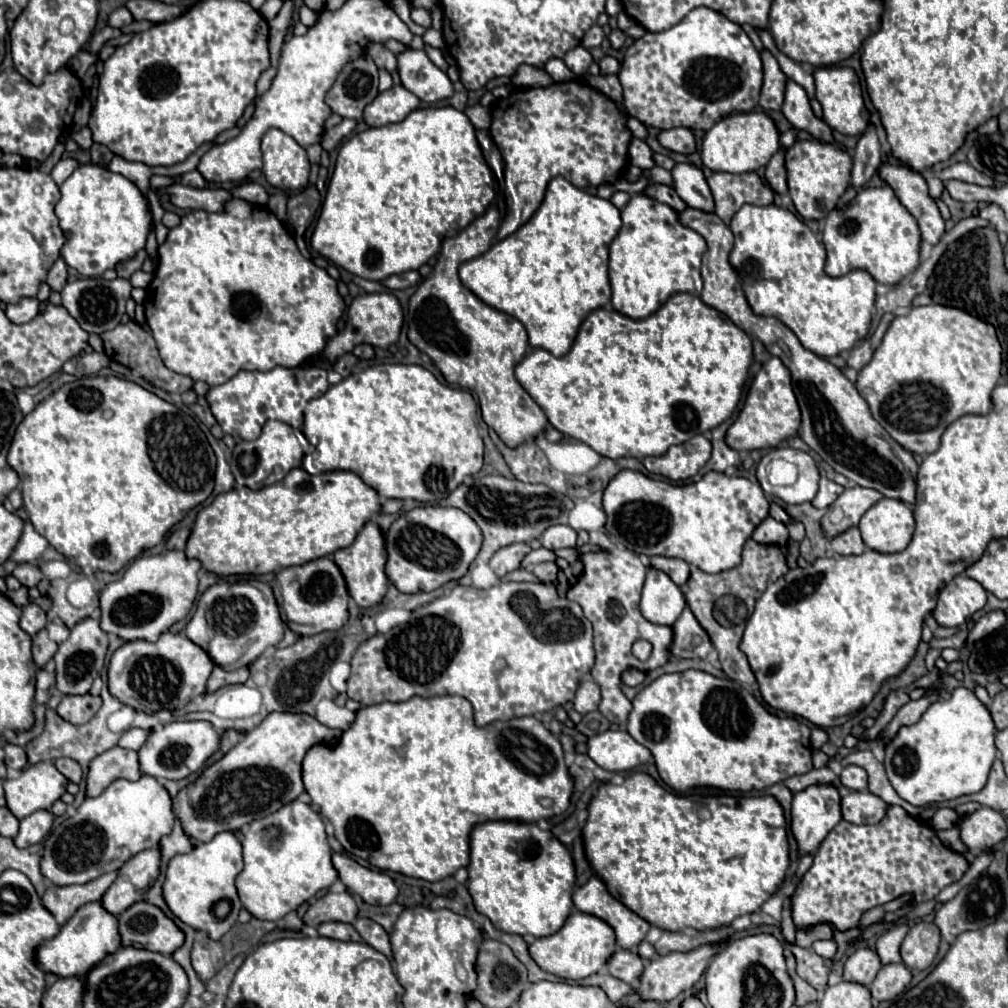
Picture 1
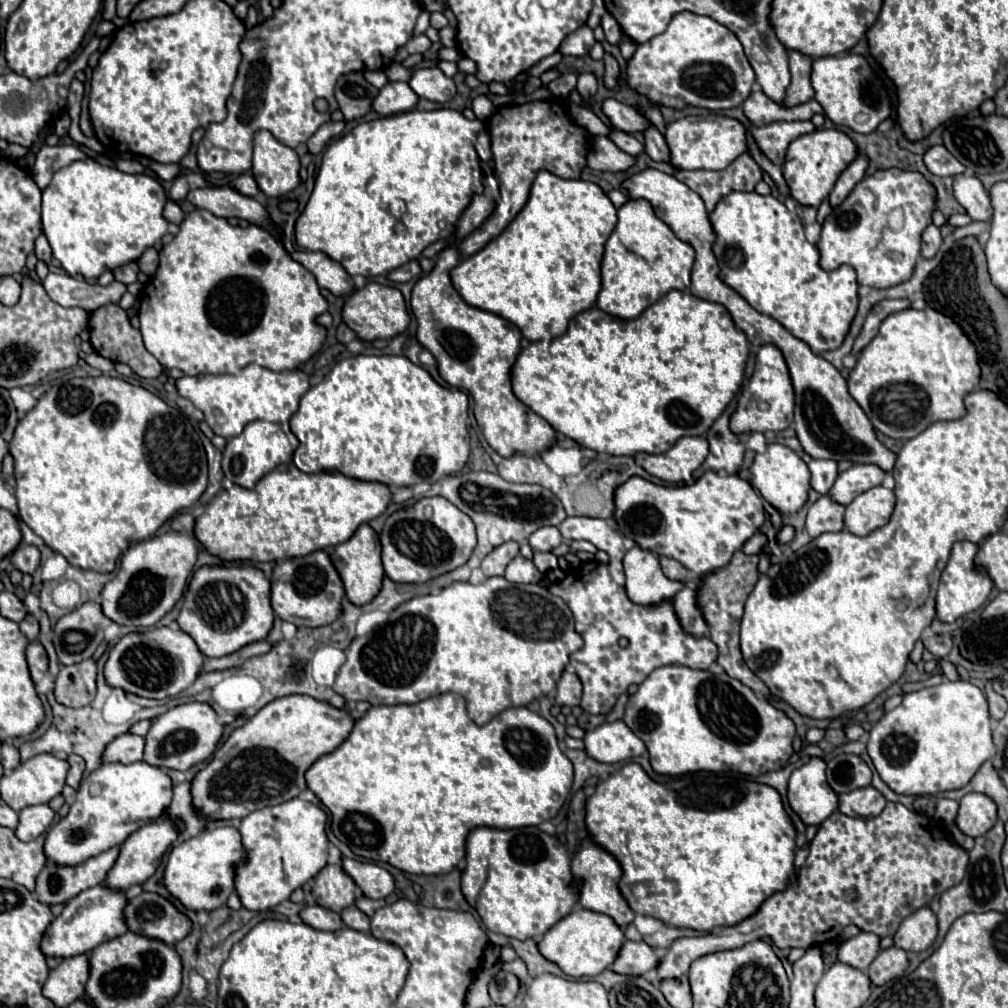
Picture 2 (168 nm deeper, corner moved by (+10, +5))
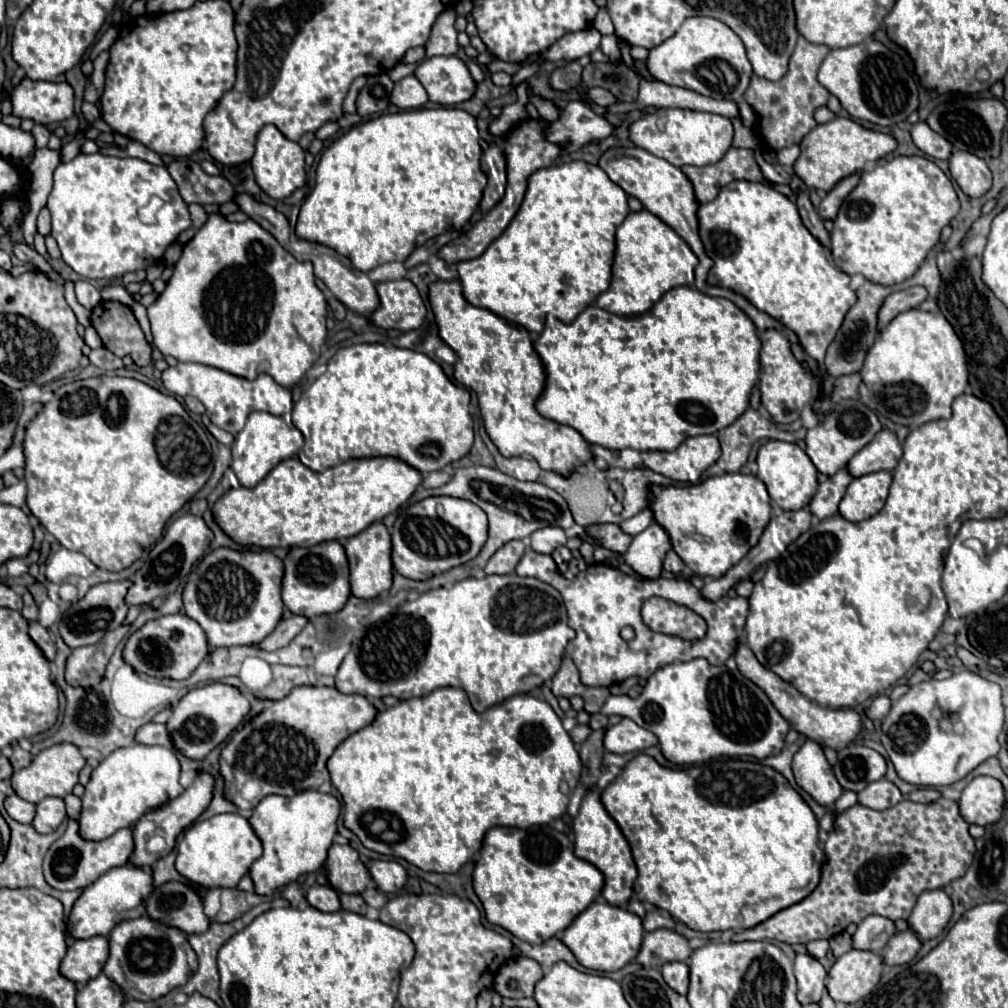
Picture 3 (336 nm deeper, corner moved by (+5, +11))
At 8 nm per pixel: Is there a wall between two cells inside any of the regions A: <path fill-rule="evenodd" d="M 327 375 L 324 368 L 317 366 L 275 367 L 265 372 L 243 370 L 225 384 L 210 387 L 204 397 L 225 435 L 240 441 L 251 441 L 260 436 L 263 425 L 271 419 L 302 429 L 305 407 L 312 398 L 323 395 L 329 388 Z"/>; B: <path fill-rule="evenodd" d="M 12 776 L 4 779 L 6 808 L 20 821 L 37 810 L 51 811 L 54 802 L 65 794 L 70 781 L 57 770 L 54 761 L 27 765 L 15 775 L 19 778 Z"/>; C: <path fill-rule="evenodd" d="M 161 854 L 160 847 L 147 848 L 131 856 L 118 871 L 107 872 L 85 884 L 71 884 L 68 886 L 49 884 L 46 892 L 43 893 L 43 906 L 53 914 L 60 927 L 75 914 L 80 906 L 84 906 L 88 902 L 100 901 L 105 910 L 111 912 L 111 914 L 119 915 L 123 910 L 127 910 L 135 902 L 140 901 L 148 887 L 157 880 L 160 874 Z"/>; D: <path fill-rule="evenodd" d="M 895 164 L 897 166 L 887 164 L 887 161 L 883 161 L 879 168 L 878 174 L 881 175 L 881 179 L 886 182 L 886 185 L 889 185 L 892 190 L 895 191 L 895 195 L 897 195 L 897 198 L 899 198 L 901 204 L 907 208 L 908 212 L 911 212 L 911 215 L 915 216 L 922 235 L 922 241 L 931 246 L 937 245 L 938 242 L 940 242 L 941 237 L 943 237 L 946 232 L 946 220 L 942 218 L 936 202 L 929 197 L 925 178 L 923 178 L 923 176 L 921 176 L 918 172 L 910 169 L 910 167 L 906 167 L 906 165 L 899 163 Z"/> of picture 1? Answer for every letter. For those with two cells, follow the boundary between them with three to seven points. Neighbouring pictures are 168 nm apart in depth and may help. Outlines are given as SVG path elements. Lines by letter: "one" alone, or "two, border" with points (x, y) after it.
A: one
B: one
C: two, border (118, 871), (116, 878), (108, 886), (101, 900)
D: one

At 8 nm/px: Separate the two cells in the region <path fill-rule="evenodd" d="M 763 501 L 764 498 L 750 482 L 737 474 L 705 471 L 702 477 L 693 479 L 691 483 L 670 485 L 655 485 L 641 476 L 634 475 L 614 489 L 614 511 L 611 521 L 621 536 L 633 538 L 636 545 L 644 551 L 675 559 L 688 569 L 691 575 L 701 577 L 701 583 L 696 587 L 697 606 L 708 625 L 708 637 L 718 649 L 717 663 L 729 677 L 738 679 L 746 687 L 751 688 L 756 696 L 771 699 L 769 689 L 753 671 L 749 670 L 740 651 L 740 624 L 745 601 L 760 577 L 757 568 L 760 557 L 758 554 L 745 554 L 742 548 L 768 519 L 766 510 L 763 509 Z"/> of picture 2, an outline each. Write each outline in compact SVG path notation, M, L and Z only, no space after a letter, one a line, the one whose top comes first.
M705 471L702 477L693 479L691 483L670 485L655 485L641 476L634 475L614 489L614 511L611 521L621 536L633 538L636 545L644 551L675 559L688 569L691 575L700 576L728 565L732 555L742 550L746 541L760 530L768 519L766 510L763 509L763 501L764 498L750 482L737 474Z
M739 550L732 555L731 562L722 569L700 575L701 583L696 587L697 606L708 625L708 637L718 649L717 663L723 667L729 677L738 679L746 687L751 688L756 696L771 699L769 689L761 679L757 678L757 675L753 674L753 671L749 670L740 651L741 616L743 616L745 601L760 577L757 568L759 558L758 554L745 554Z

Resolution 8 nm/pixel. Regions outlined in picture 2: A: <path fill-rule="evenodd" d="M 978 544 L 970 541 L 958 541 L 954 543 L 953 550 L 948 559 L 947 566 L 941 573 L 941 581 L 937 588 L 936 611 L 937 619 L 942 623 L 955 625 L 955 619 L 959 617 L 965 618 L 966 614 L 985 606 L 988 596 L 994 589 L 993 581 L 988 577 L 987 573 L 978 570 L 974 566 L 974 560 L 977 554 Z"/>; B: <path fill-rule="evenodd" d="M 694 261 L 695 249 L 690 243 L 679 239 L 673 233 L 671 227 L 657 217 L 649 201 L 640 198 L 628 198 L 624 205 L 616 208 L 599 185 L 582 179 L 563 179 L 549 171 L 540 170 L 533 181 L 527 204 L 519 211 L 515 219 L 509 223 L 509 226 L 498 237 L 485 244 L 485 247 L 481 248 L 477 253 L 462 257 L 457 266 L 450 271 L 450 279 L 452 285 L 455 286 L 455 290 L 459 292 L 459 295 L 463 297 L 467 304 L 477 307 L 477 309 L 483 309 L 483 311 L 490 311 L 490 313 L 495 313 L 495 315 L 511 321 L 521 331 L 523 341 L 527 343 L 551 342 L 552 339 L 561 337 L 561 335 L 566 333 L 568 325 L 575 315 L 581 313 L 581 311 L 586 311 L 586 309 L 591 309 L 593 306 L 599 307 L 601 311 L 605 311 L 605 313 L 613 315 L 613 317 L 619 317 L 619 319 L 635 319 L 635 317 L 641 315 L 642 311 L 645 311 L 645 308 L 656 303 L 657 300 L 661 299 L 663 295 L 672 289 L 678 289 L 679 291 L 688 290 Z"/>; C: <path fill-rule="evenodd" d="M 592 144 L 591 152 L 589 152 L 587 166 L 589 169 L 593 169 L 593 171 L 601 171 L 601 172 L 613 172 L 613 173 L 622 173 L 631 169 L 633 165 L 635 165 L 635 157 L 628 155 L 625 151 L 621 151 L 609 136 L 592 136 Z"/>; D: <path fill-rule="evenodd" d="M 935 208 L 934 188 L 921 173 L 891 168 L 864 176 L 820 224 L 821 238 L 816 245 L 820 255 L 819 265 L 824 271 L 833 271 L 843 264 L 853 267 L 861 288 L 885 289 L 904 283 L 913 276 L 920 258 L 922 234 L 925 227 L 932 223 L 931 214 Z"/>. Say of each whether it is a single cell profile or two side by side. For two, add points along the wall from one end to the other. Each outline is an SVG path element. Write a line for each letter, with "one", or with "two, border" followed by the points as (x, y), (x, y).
A: one
B: two, border (617, 208), (617, 220), (603, 245), (599, 270), (600, 291), (596, 296), (596, 305)
C: one
D: one

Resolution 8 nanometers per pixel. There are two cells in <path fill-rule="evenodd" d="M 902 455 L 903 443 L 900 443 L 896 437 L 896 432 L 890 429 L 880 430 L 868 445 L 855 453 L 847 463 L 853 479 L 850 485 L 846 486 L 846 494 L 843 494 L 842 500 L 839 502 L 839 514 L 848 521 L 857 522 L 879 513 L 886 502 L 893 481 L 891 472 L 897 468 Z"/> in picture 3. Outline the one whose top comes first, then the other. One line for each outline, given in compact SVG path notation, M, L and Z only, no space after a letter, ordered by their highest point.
M882 429L868 445L851 457L847 466L853 478L879 470L893 472L902 455L903 443L896 437L896 432Z
M884 470L853 478L839 502L839 514L853 522L873 517L885 504L892 481L891 472Z

